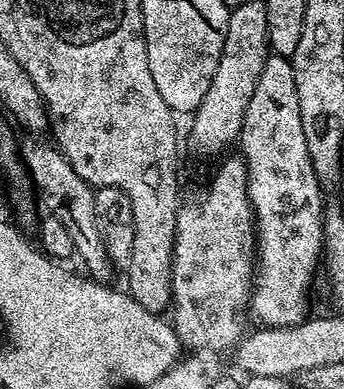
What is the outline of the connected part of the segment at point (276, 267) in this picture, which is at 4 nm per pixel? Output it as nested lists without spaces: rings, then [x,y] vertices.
[[[268,53],[265,60],[265,68],[261,68],[261,80],[257,80],[257,88],[253,88],[253,100],[245,108],[245,120],[243,130],[237,139],[238,145],[243,145],[241,157],[247,164],[247,195],[251,201],[251,206],[255,210],[255,229],[257,231],[257,269],[253,274],[253,285],[249,299],[249,314],[256,318],[260,327],[268,326],[298,326],[300,322],[308,317],[307,293],[311,290],[311,281],[315,278],[315,265],[320,265],[324,257],[322,222],[325,207],[325,199],[321,189],[321,183],[316,176],[313,164],[310,162],[309,151],[305,144],[305,128],[301,128],[301,104],[297,104],[297,80],[293,80],[293,68],[290,58],[282,58],[280,54]]]

